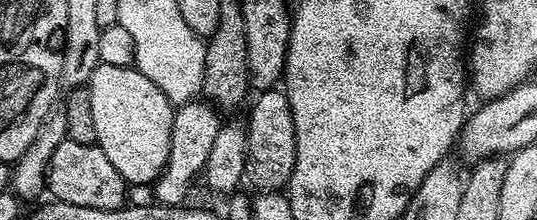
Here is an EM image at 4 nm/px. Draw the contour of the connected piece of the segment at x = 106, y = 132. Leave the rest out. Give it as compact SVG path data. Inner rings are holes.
M101 63L92 74L88 87L98 147L108 154L108 162L116 166L127 185L153 185L166 165L172 142L176 108L171 97L166 96L152 78L144 78L144 74L133 66Z

